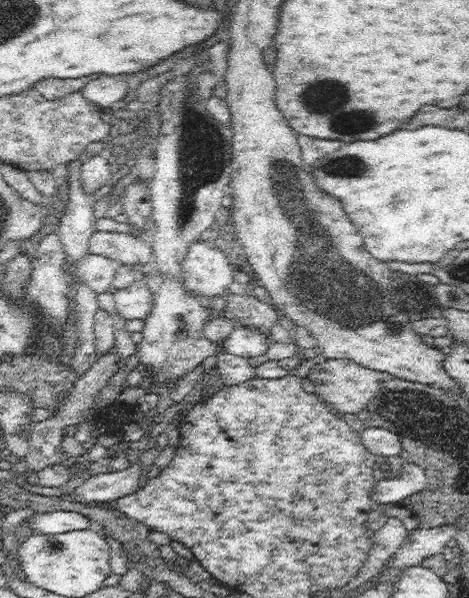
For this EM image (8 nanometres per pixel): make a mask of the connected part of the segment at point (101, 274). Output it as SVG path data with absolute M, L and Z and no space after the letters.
M88 253L75 263L74 271L97 294L112 290L116 269L109 257Z

